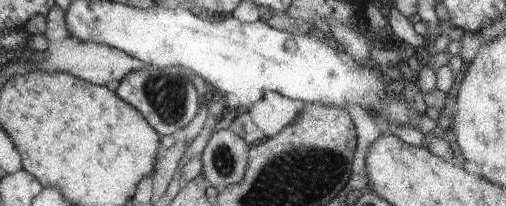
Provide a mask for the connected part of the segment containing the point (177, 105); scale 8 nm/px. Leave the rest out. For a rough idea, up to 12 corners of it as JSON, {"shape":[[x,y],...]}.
{"shape":[[182,66],[126,74],[115,94],[158,135],[199,111]]}

